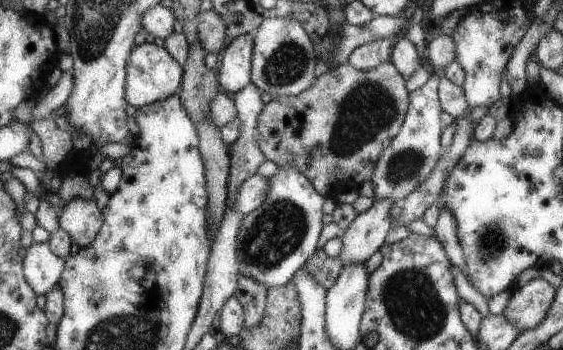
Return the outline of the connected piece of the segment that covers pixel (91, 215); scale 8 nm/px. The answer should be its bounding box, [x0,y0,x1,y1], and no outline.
[58,196,104,248]

